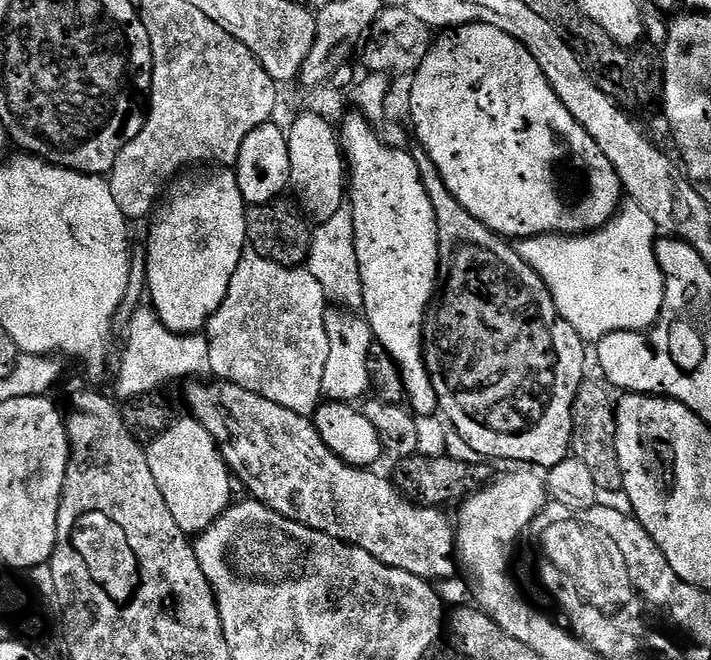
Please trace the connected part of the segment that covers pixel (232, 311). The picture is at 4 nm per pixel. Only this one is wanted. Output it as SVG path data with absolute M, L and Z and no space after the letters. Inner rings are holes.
M248 254L248 257L237 259L236 266L232 270L232 277L228 279L228 286L224 289L223 297L216 305L216 311L208 317L206 321L206 343L209 350L209 370L217 381L242 386L242 390L250 390L286 410L294 410L300 416L311 417L315 413L322 400L322 383L324 378L324 357L325 349L321 340L324 332L324 322L321 313L312 312L316 308L315 300L321 295L321 288L306 270L299 272L299 267L275 264L269 260L264 260L261 256Z

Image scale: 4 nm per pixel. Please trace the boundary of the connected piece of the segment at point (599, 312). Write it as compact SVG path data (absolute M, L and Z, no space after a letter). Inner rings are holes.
M620 210L595 232L582 236L529 236L517 244L520 245L514 252L520 255L519 263L524 263L544 283L561 316L557 317L581 341L595 342L612 332L648 330L657 323L660 307L664 304L664 286L660 272L654 267L654 229L646 214Z

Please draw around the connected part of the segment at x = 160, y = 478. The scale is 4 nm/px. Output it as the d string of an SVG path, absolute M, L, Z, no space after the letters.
M195 419L173 423L147 445L146 461L153 475L162 508L184 532L199 534L207 530L224 513L233 499L228 485L230 473L222 466L220 451L212 436Z

